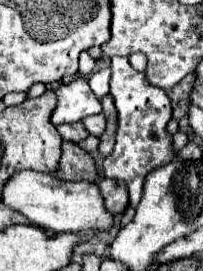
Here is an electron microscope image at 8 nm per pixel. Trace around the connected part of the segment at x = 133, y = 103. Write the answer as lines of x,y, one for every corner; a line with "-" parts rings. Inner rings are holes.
112,56
110,58
112,80
110,80
110,94
114,98
118,110
118,130
116,130
116,144
110,156
104,160
104,174
108,178
120,180
128,186
130,206
136,208
142,196
144,178
158,166
168,164
174,154
170,148
172,138
166,132
166,124
172,116
172,106
168,94
152,86
146,80
144,72
136,72
126,56

